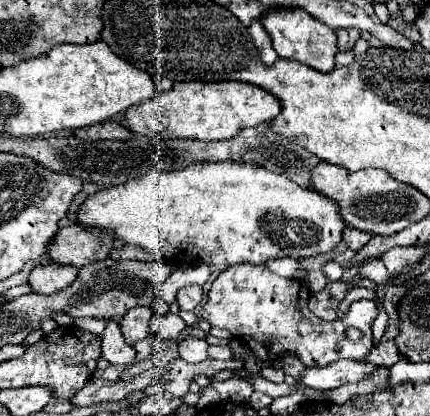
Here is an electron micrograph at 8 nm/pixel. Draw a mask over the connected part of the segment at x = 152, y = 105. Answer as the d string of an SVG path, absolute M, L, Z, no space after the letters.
M176 82L172 90L158 94L124 112L124 126L130 132L150 138L192 138L228 140L248 126L274 120L280 112L278 98L248 82Z

